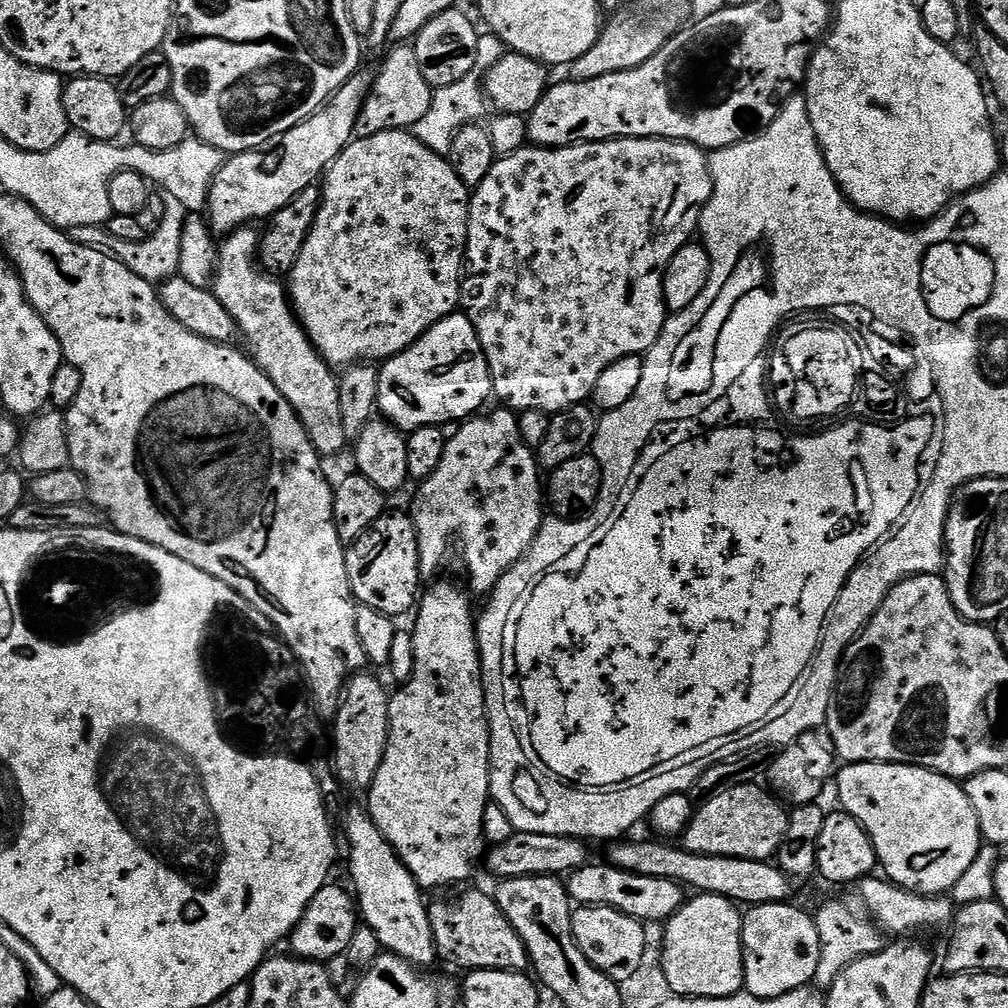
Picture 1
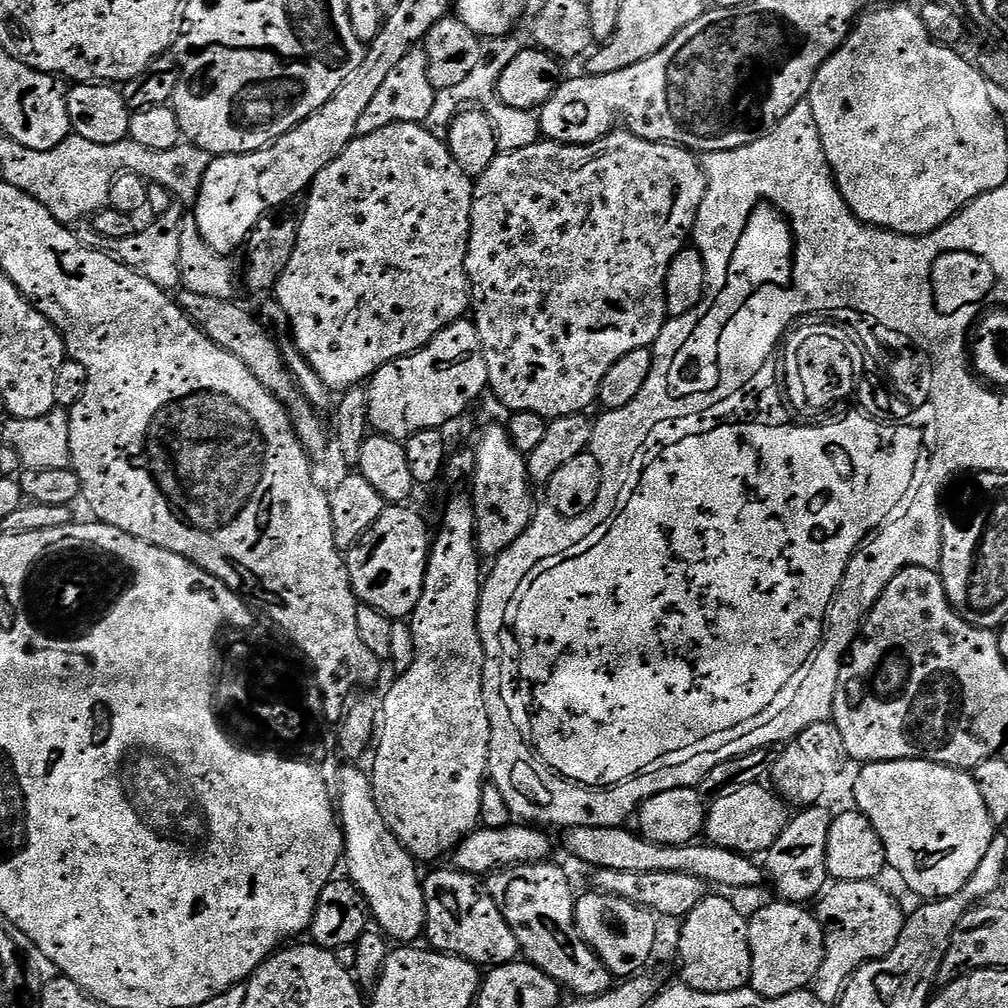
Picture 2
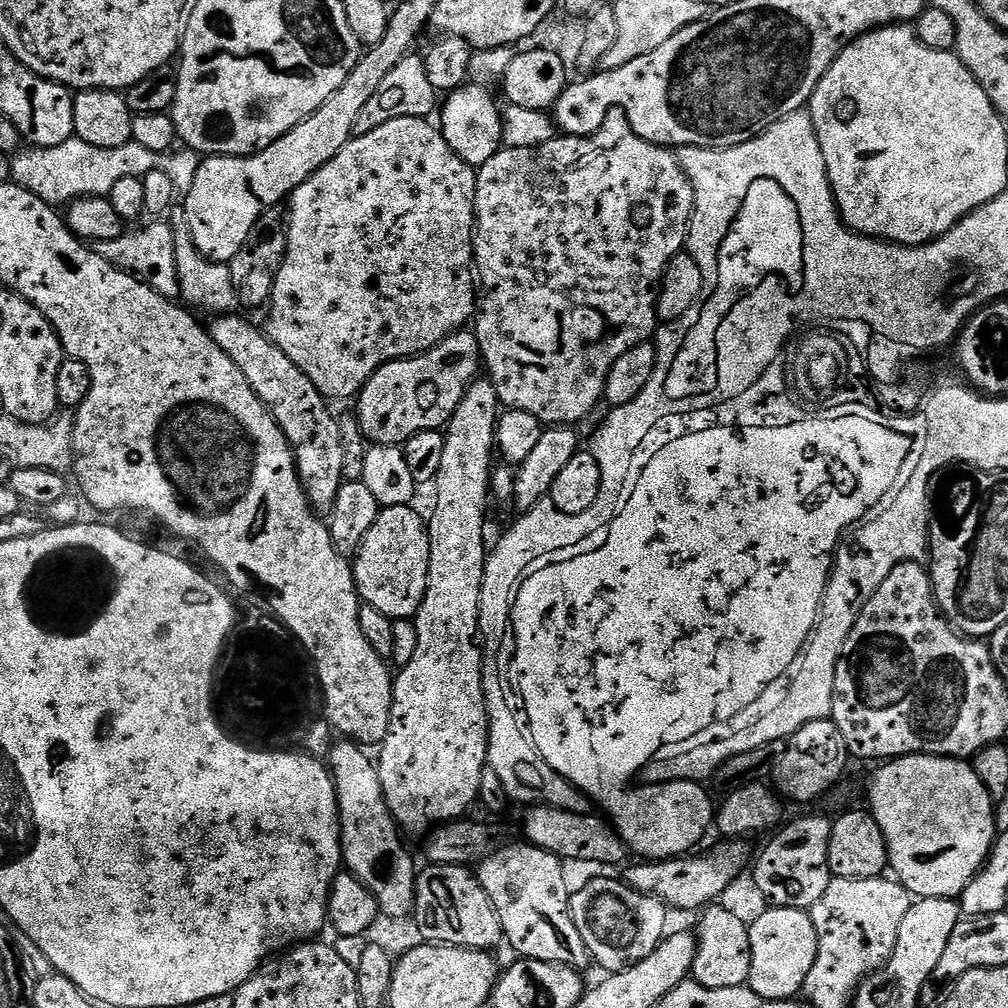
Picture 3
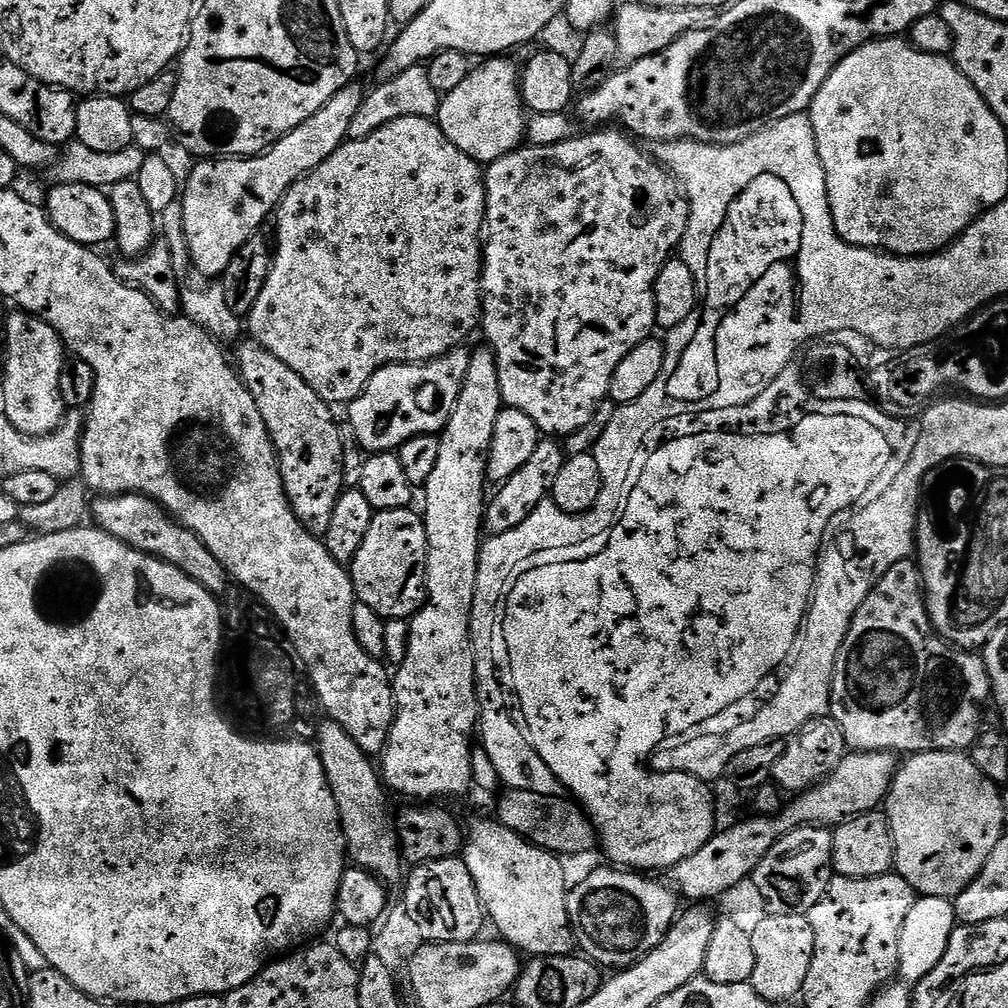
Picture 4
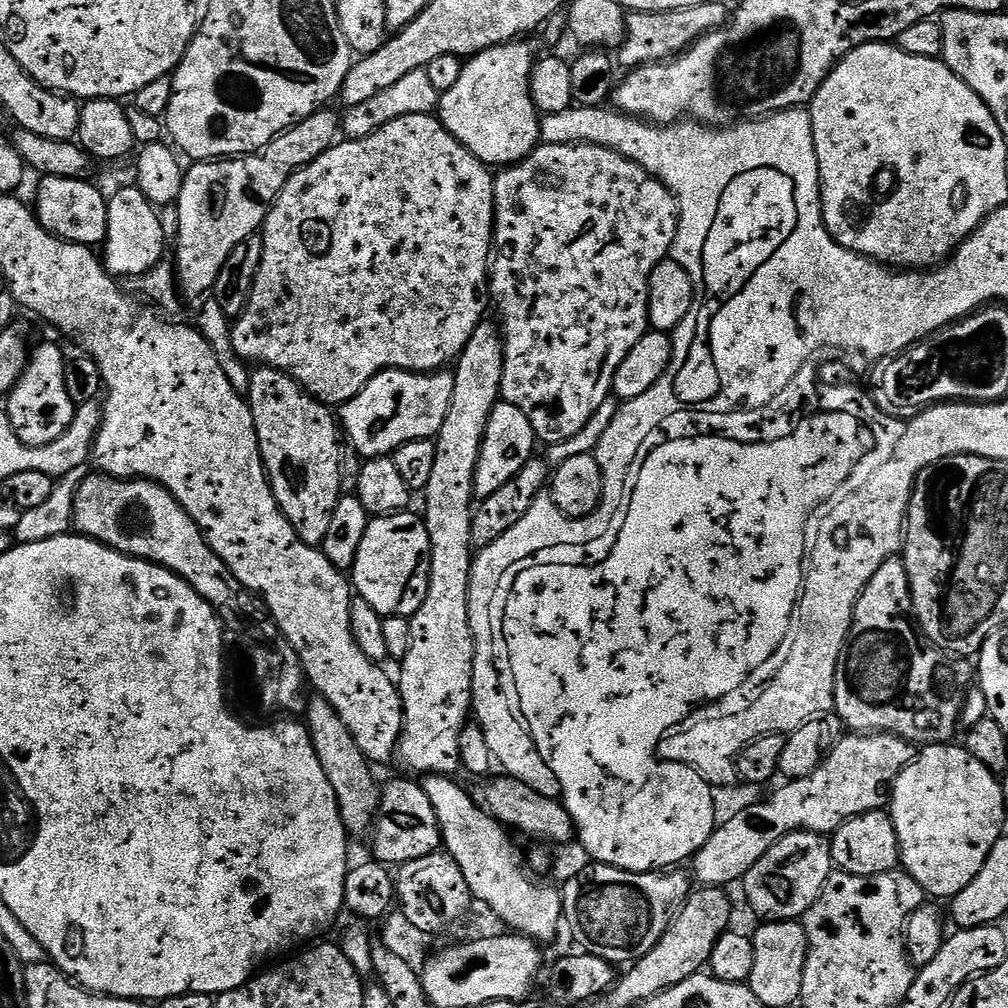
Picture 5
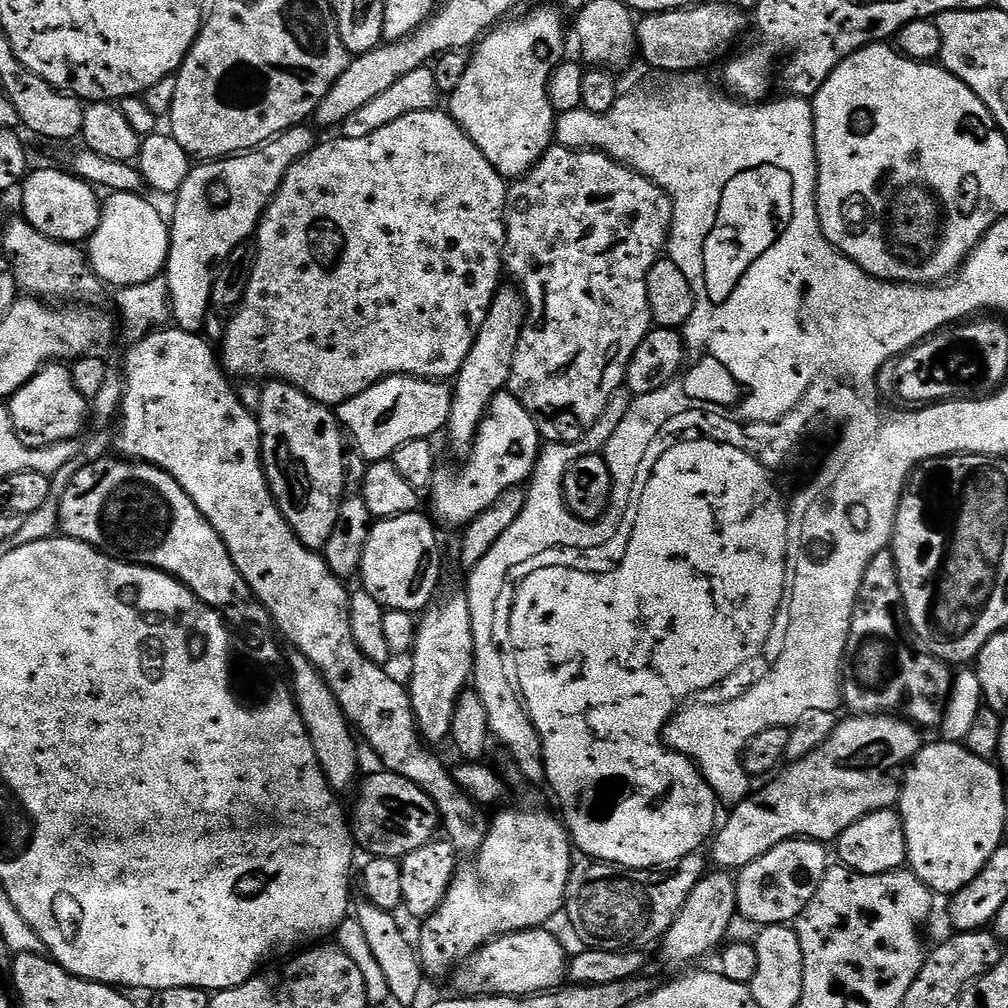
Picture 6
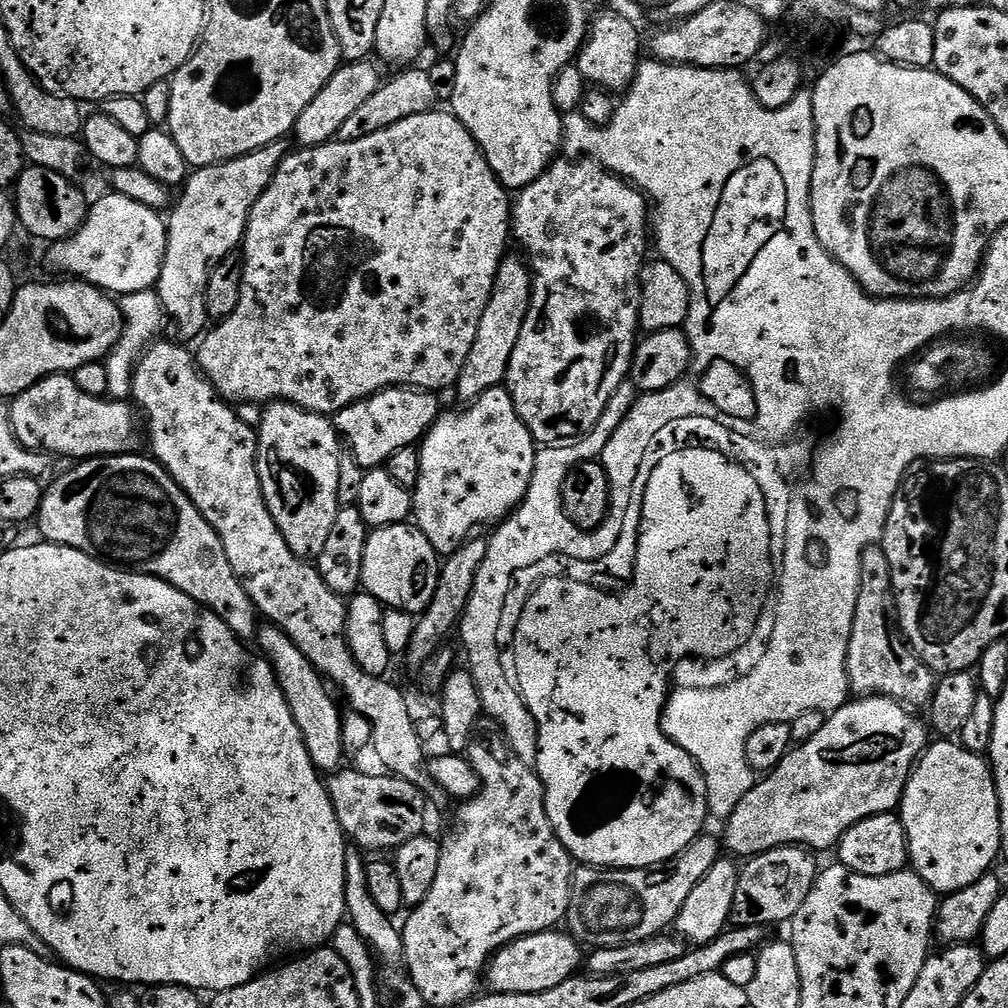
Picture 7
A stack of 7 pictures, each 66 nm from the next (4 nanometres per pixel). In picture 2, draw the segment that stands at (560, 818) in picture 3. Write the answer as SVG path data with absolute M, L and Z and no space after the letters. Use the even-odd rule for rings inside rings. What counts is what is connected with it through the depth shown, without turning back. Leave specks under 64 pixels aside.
M582 826L569 828L563 833L564 848L576 860L589 864L592 870L626 870L626 874L662 874L681 872L704 881L705 885L721 884L724 888L756 888L765 883L766 872L755 864L751 855L717 848L710 842L693 842L682 846L666 846L650 842L631 827Z

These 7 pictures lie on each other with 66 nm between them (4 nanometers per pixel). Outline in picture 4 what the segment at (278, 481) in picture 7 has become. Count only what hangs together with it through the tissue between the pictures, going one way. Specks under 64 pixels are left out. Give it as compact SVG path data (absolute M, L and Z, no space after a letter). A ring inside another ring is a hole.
M247 342L234 358L238 375L250 390L262 416L276 458L280 461L280 477L284 493L288 495L294 514L308 532L323 537L334 515L334 506L345 491L344 451L340 441L341 425L332 417L333 409L286 362L274 358L268 350L255 342Z

